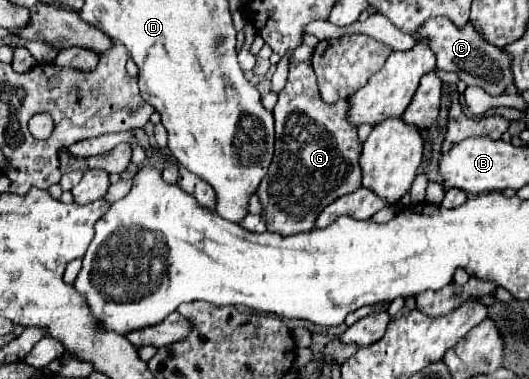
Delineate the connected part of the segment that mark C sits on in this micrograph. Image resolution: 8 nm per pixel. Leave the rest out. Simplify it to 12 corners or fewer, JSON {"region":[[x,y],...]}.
{"region":[[427,20],[437,68],[467,86],[505,94],[511,56],[469,22]]}

